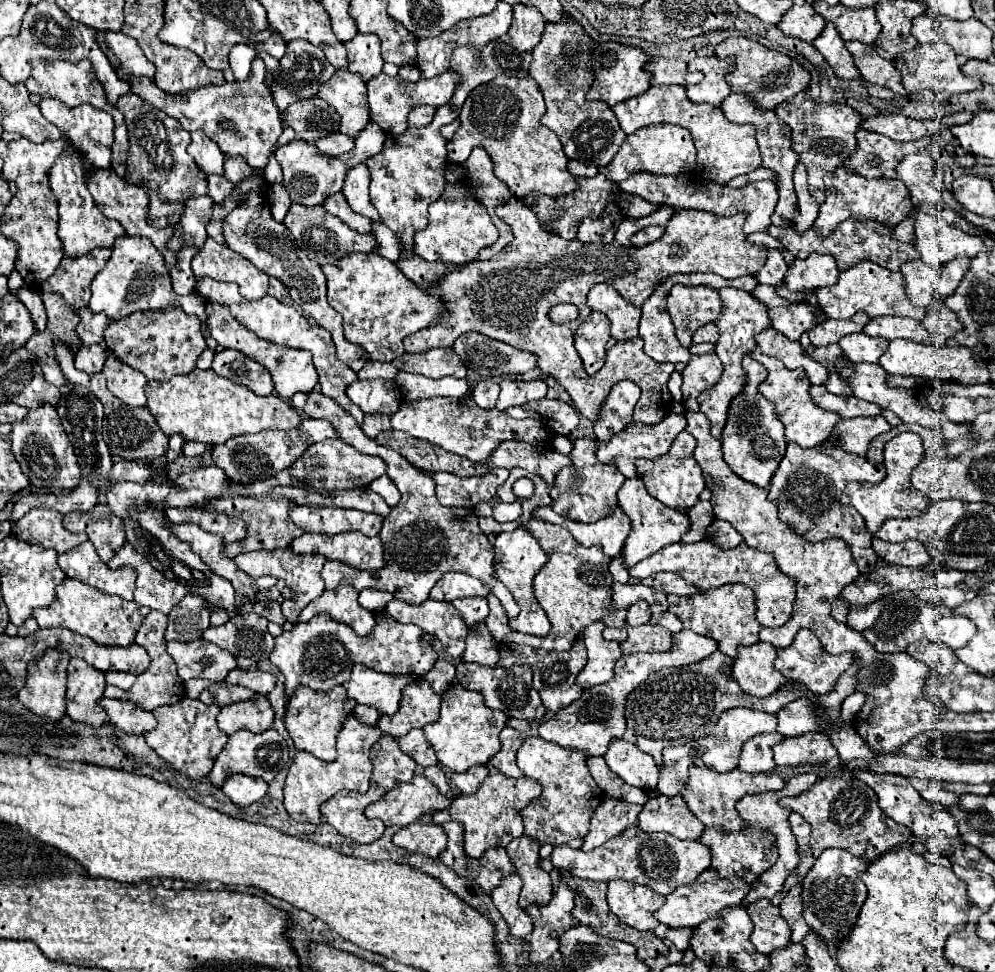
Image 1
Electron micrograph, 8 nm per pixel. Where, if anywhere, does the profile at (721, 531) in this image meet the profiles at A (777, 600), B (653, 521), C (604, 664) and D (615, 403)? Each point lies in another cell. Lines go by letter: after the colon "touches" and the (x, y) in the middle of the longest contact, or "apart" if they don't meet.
A: touches (721, 546)
B: apart
C: apart
D: apart

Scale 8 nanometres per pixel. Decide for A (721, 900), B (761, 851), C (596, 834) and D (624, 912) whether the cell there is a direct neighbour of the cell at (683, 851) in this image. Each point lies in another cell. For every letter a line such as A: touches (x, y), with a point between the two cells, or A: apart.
A: touches (688, 884)
B: touches (709, 849)
C: touches (609, 840)
D: touches (638, 884)

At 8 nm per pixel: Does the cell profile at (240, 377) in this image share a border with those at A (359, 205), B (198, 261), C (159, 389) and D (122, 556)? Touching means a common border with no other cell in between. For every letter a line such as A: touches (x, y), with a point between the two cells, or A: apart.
A: apart
B: apart
C: touches (240, 384)
D: apart

